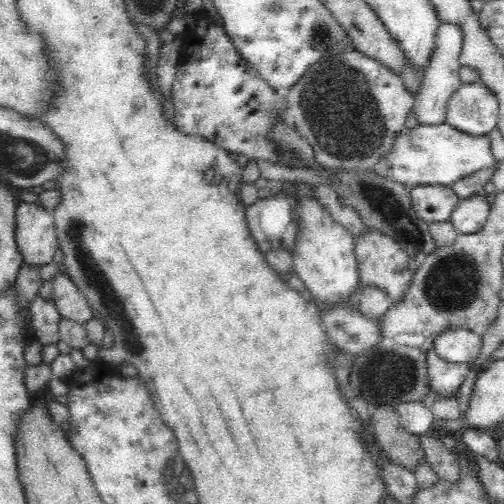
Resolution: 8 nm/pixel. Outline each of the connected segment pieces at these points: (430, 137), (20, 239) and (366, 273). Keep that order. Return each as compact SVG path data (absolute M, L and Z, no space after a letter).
M446 122L419 124L412 129L404 127L395 136L393 147L373 166L373 171L408 188L418 185L448 187L477 170L497 165L489 144L489 135L466 134Z
M18 201L15 236L24 262L38 268L52 263L59 248L52 210L44 209L36 202Z
M366 228L365 234L355 239L356 261L358 261L359 281L363 287L376 287L391 299L393 304L404 298L405 291L411 286L413 273L409 270L408 254L392 238L380 230Z

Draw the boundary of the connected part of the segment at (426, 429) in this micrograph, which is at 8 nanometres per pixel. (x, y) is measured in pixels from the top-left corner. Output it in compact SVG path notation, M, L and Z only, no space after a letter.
M425 401L400 403L395 406L398 420L412 435L431 434L435 432L435 416Z

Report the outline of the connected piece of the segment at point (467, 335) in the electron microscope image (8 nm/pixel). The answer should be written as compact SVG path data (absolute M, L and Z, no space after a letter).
M470 329L443 330L433 341L433 350L446 362L466 362L476 359L482 345L482 334Z

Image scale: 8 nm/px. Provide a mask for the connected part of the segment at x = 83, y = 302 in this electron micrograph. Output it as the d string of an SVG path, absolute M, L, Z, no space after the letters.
M57 272L54 276L53 286L51 300L61 316L82 325L86 325L88 320L93 318L88 301L74 287L74 283L61 272Z

